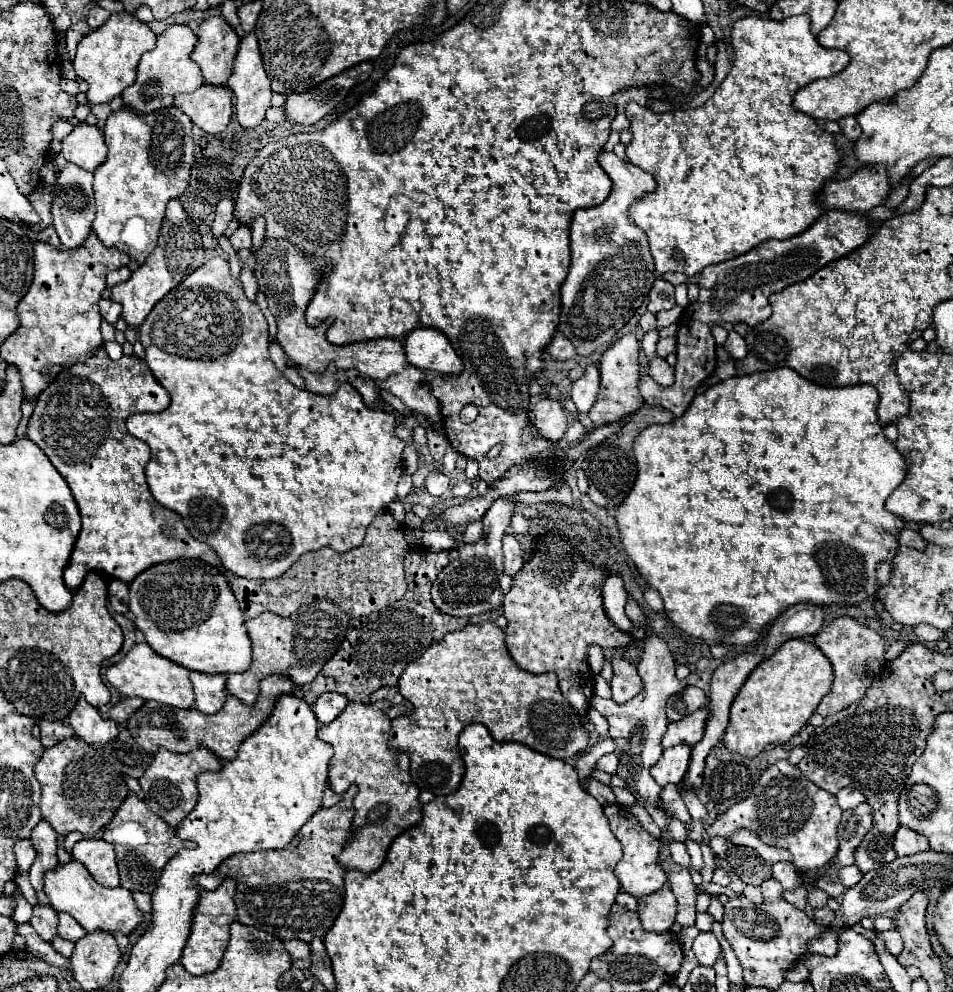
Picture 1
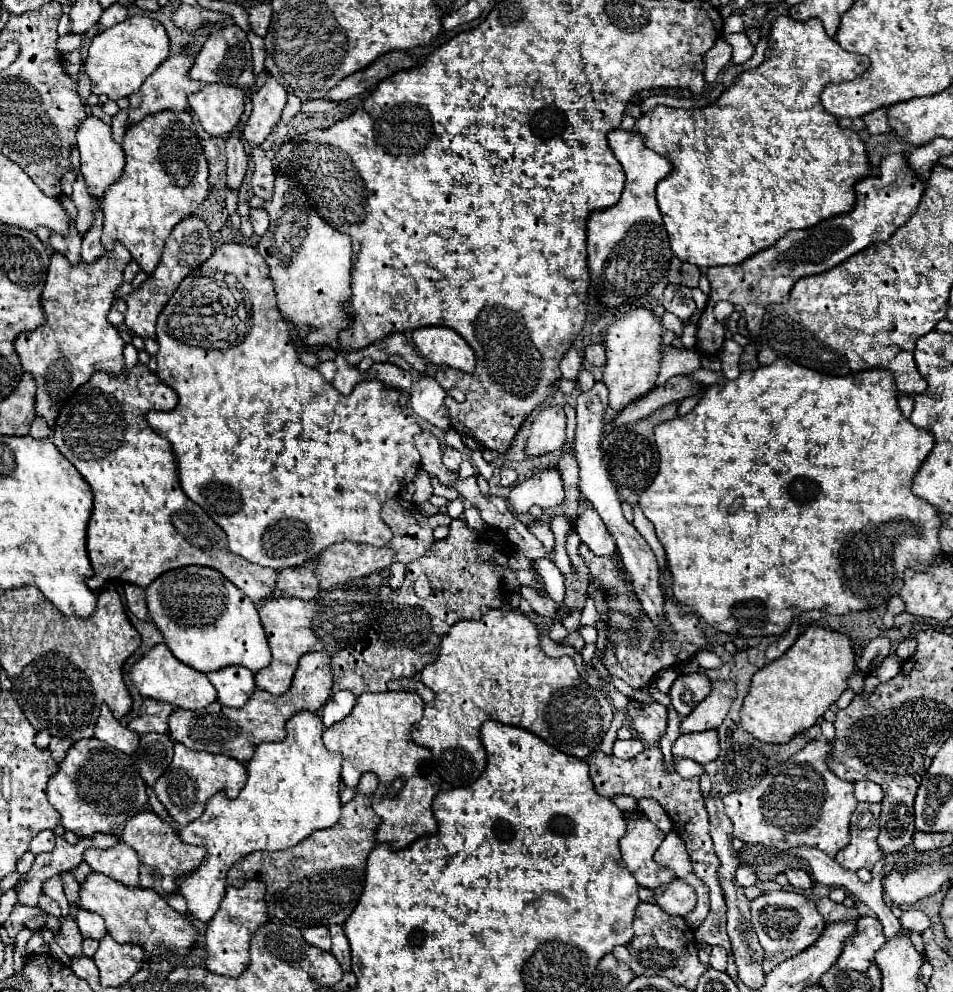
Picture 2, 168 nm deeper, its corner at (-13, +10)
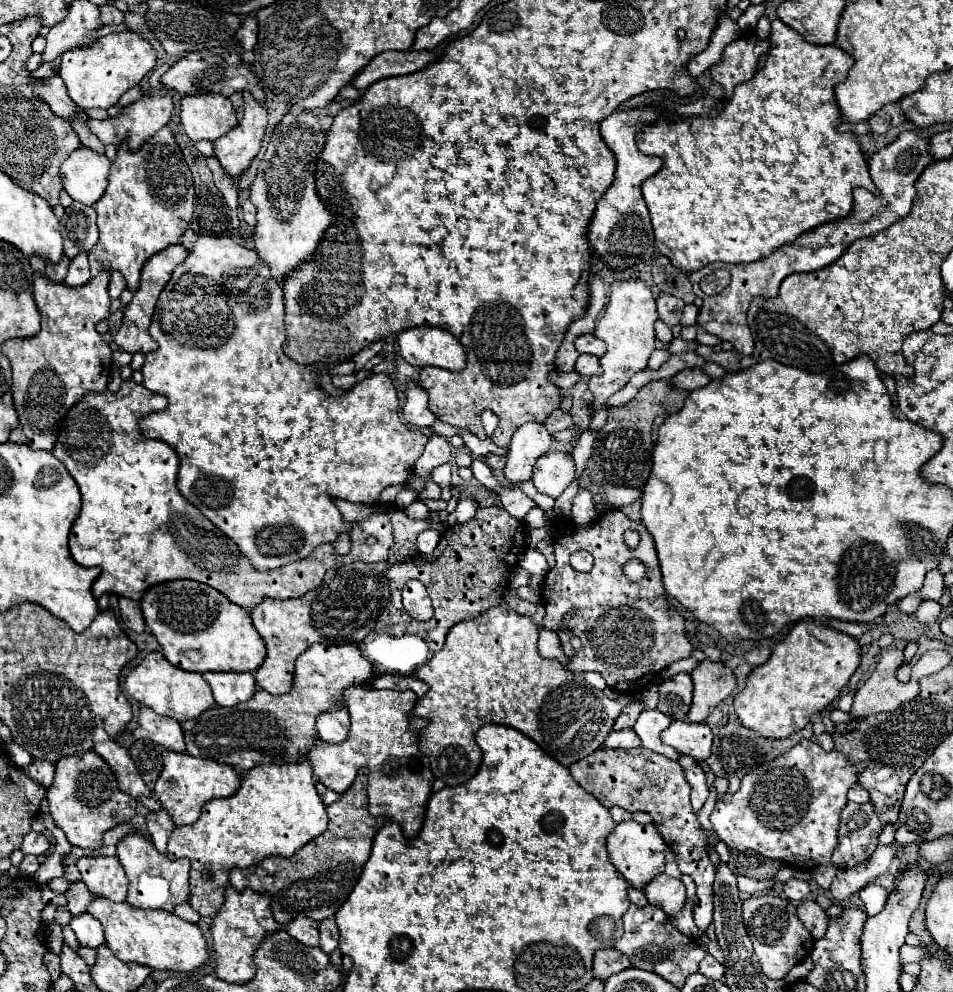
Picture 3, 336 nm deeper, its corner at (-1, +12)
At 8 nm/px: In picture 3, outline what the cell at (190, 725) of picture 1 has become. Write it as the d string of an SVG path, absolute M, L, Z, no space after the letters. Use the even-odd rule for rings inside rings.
M312 645L296 659L292 691L286 695L270 695L258 689L252 699L234 707L212 707L196 721L182 723L186 751L194 757L214 759L224 765L250 771L256 765L294 763L308 757L314 747L316 717L332 707L344 707L344 689L368 683L374 667L366 661L358 645Z

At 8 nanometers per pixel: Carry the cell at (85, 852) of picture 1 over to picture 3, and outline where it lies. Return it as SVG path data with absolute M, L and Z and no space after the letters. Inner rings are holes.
M82 857L76 865L92 895L106 897L116 903L126 901L128 879L118 857Z

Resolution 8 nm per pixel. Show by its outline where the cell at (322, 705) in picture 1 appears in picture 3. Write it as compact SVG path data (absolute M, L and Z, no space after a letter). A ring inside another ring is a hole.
M346 707L332 709L330 713L322 713L316 723L318 723L316 729L318 729L320 739L330 745L342 743L348 735L348 729L350 729L350 717L348 717Z

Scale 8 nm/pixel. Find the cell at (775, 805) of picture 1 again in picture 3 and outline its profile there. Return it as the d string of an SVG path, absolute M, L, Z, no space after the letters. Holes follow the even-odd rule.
M804 739L788 753L774 759L772 763L766 763L750 771L742 779L742 785L734 795L726 793L724 799L716 803L710 821L716 835L720 837L720 841L728 845L728 849L738 849L738 851L752 849L768 859L778 859L796 869L812 871L818 865L826 865L832 857L832 851L838 841L836 831L840 825L840 813L848 803L846 793L850 785L854 785L856 781L858 773L854 771L848 757L836 751L828 753L818 743Z

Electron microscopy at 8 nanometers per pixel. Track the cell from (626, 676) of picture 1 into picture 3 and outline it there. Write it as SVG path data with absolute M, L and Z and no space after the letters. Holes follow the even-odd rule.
M604 509L588 527L570 525L570 519L564 515L554 517L550 525L554 527L556 567L548 571L542 581L546 615L540 627L548 631L568 629L582 641L582 649L568 661L570 671L596 671L604 677L608 687L620 693L640 693L652 675L678 659L690 657L692 645L686 639L684 617L664 591L656 547L650 531L644 529L642 523L630 521L620 509ZM626 529L636 529L640 533L640 545L634 551L624 545L622 535ZM580 549L586 549L594 557L590 573L574 571L568 561L570 555ZM630 559L638 559L646 567L646 575L638 583L628 581L622 573L622 565ZM570 609L578 613L564 623L564 615Z

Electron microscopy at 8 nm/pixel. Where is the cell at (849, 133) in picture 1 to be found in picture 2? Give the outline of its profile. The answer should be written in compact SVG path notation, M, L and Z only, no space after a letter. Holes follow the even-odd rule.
M884 107L866 113L862 119L864 119L866 129L868 129L870 133L886 133L886 131L890 131L888 121L886 121L886 109L884 109Z

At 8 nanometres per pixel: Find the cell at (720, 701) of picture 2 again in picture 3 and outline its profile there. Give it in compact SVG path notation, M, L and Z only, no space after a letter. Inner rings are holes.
M710 659L700 661L690 675L694 681L694 699L686 721L704 723L714 707L732 693L736 687L736 675L722 661Z

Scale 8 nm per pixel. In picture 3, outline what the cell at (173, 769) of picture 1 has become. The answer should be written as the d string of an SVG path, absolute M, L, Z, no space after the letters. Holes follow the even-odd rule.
M164 751L162 757L164 757L164 769L154 785L154 793L158 795L162 807L168 811L168 815L174 819L178 827L194 823L200 817L202 805L208 803L210 799L232 797L242 783L240 773L234 767L220 765L212 759L200 759L174 751Z

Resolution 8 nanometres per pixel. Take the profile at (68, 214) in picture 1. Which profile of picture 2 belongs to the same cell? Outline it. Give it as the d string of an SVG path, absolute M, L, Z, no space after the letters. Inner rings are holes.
M98 201L98 211L94 211L94 227L90 227L90 231L86 231L86 235L82 235L82 261L94 261L102 255L104 247L100 243L100 233L102 233L102 207Z

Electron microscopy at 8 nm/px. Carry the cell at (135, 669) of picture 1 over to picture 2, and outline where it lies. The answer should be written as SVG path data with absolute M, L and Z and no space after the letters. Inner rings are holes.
M164 643L154 645L144 657L140 657L130 667L130 681L140 691L142 697L160 699L160 701L172 703L174 707L182 707L182 709L190 709L190 711L198 711L216 701L216 691L214 691L214 685L208 681L208 677L204 673L184 665L182 661L178 661Z

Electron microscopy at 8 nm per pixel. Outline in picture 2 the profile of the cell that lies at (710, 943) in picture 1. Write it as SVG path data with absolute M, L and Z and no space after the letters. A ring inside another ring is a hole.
M714 945L712 947L712 953L710 953L710 967L714 969L720 969L720 971L726 971L726 949L720 947L720 945Z

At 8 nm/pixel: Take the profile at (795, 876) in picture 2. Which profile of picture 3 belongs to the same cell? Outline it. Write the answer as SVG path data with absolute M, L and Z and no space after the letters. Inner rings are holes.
M790 879L786 885L784 885L784 895L788 899L794 899L794 901L804 901L806 895L810 893L810 887L800 881L800 879Z

